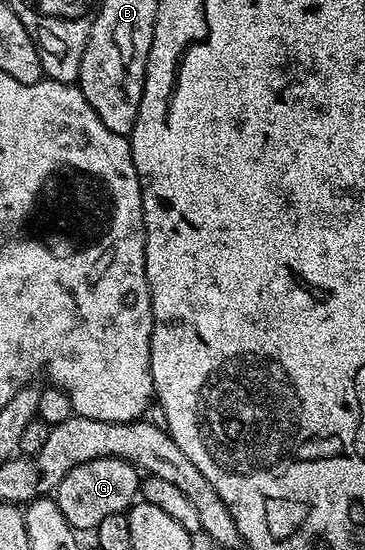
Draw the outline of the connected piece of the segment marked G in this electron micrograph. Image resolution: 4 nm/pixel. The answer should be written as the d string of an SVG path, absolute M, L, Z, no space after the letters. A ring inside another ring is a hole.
M100 457L79 463L79 467L71 467L71 471L63 475L63 483L59 483L55 494L59 511L63 511L63 519L67 519L74 531L96 530L97 525L107 519L107 515L125 513L138 500L143 481L137 476L137 466L119 457Z

